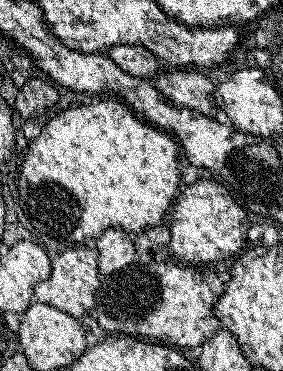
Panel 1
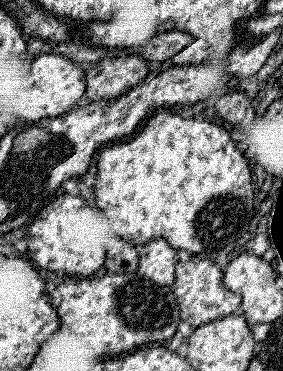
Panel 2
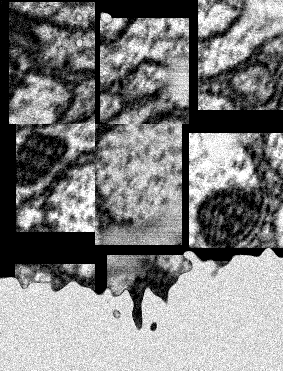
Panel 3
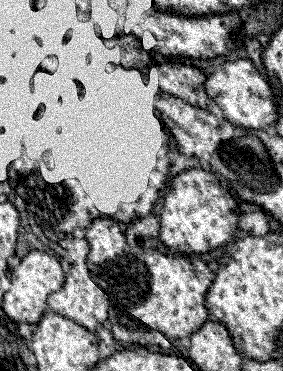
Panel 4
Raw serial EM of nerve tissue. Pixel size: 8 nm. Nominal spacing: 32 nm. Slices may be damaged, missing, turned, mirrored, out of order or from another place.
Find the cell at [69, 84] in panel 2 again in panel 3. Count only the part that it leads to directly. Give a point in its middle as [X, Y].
[32, 111]

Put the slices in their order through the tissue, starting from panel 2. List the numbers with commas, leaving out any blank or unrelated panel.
2, 1, 4, 3

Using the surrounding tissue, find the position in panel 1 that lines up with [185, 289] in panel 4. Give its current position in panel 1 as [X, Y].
[197, 299]

